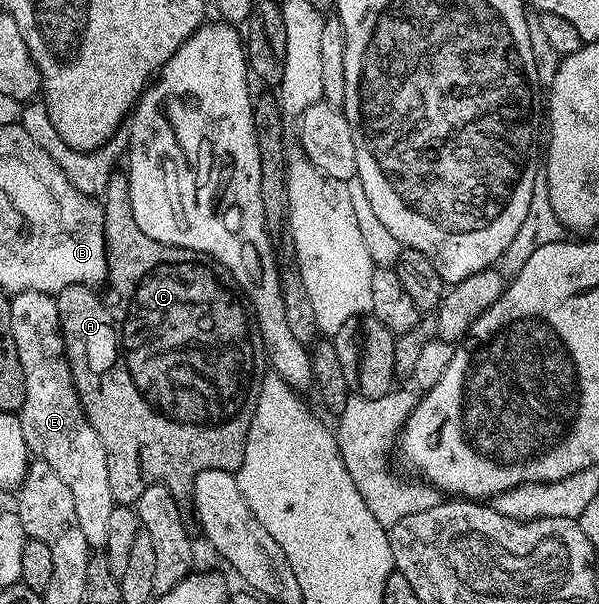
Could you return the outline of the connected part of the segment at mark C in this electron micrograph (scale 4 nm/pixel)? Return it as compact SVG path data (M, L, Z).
M112 172L101 194L101 204L107 241L129 241L127 247L115 245L115 251L123 251L125 259L121 265L113 265L123 269L115 269L111 274L133 281L127 289L121 289L123 293L119 291L119 299L139 297L139 303L131 305L131 311L135 311L135 323L125 323L127 313L131 311L121 309L115 311L113 317L117 315L121 319L121 329L133 329L133 339L137 339L137 365L133 365L133 371L125 371L125 363L113 355L115 385L105 387L113 391L105 395L81 395L79 401L93 431L101 435L101 447L105 447L109 467L109 491L113 491L113 499L118 504L131 505L148 483L166 485L172 493L179 495L196 475L206 469L220 469L226 473L242 470L243 445L247 442L259 392L269 369L269 358L263 348L263 336L250 300L244 296L234 274L228 272L226 266L205 252L149 239L149 235L137 227L126 172Z

